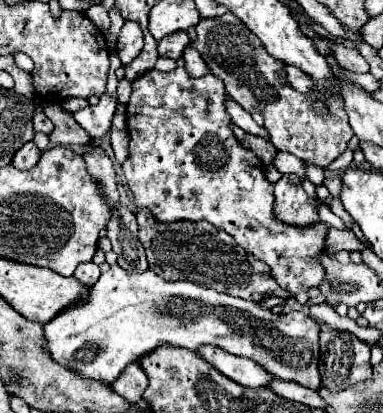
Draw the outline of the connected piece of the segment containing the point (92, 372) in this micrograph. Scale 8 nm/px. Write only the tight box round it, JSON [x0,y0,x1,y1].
[45,263,321,390]

